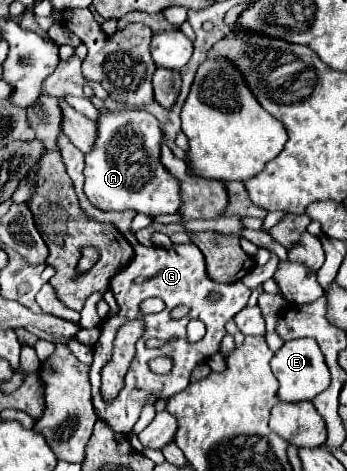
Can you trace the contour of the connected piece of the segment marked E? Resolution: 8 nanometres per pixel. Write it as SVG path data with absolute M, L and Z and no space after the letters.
M299 338L299 340L285 342L271 358L271 370L279 380L277 394L281 402L313 400L317 394L321 394L329 386L329 380L331 380L325 358L313 338Z

